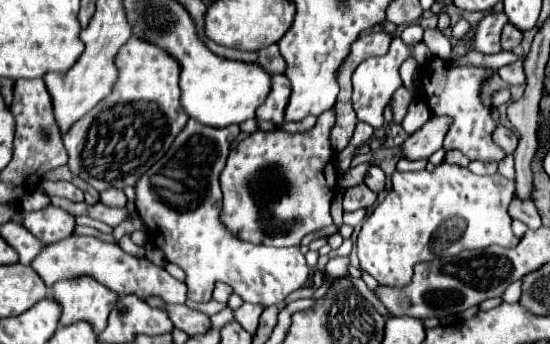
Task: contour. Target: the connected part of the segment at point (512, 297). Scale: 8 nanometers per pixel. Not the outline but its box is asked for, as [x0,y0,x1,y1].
[502,281,522,303]

